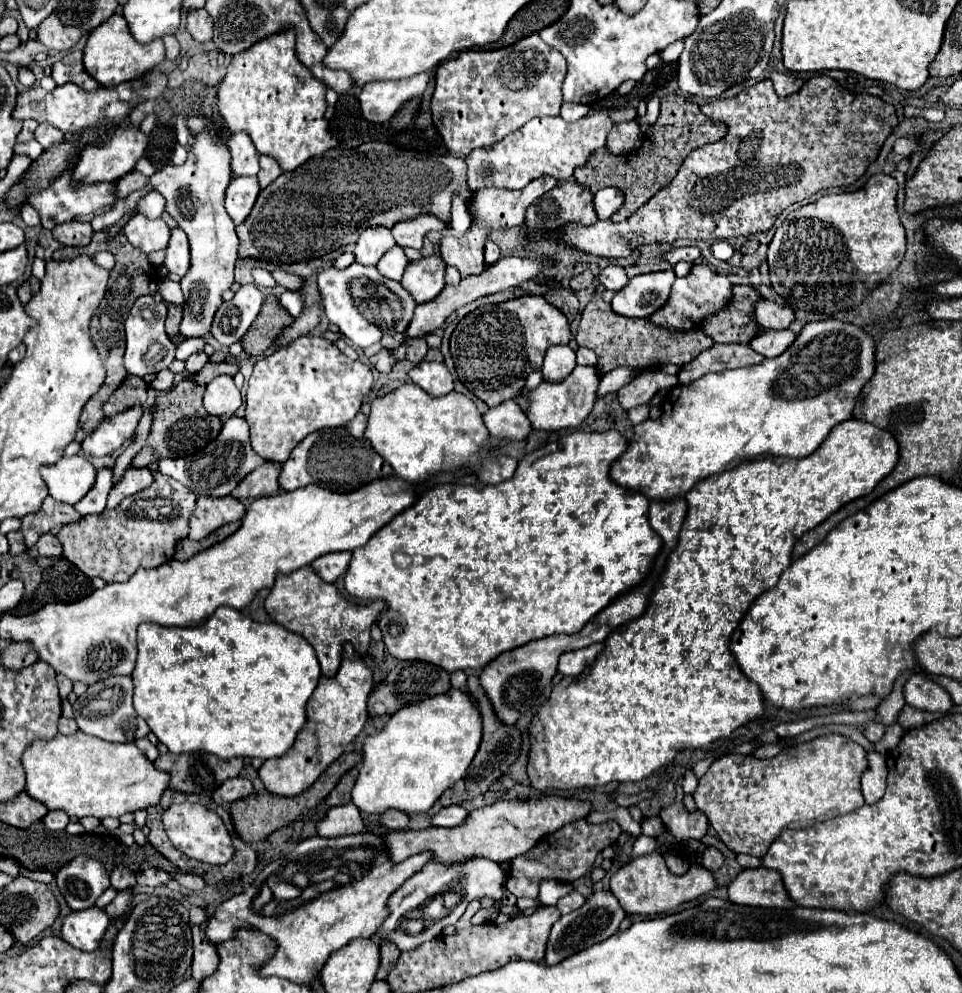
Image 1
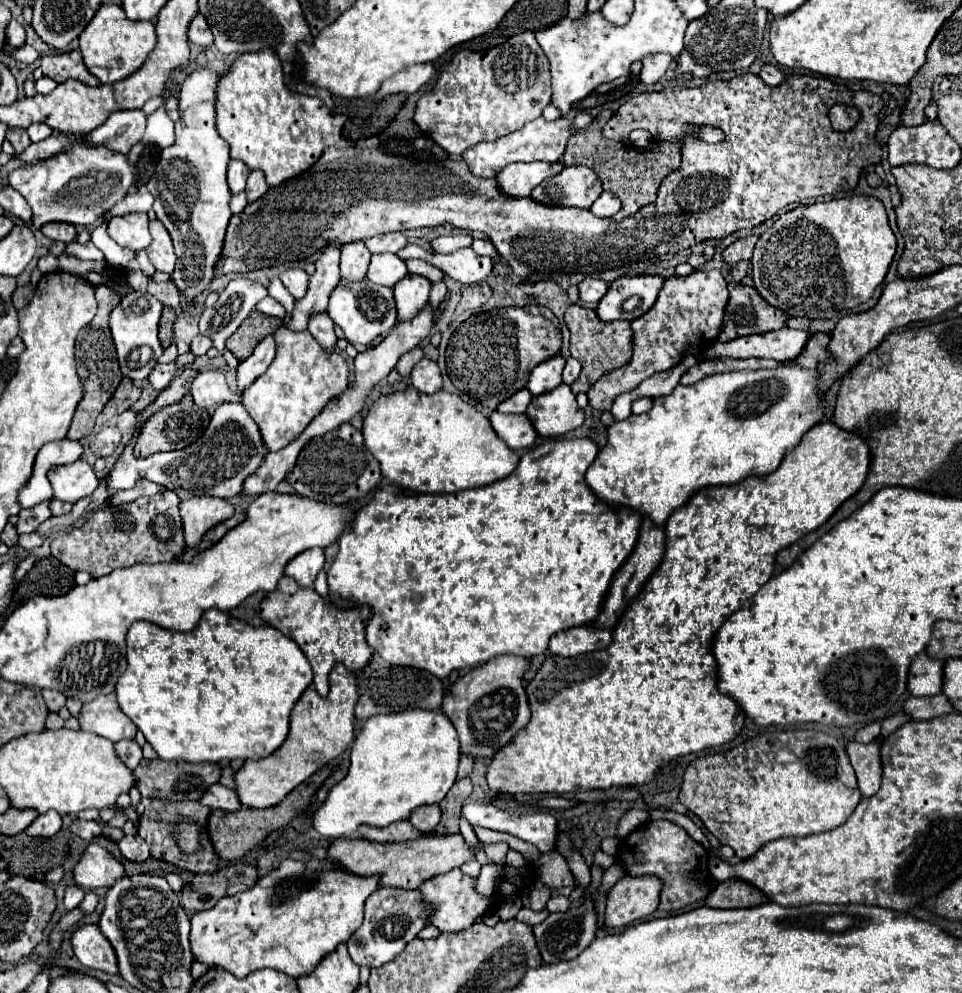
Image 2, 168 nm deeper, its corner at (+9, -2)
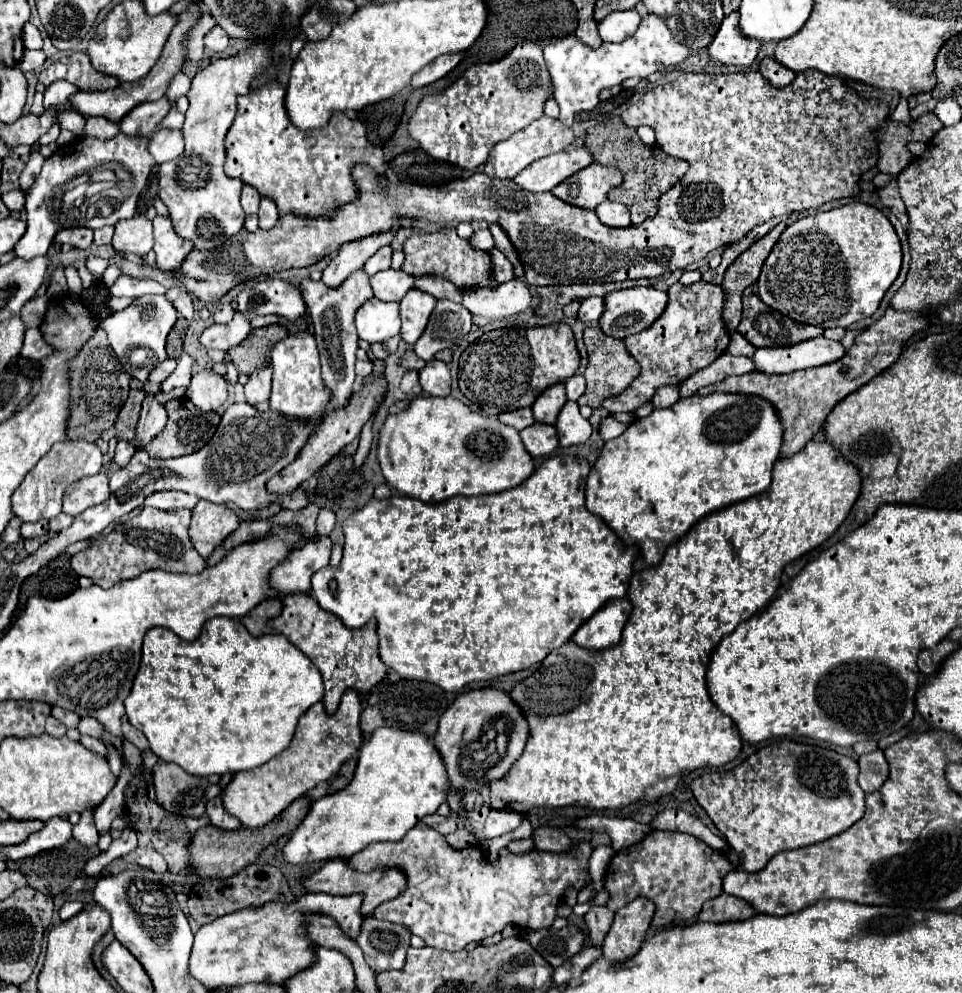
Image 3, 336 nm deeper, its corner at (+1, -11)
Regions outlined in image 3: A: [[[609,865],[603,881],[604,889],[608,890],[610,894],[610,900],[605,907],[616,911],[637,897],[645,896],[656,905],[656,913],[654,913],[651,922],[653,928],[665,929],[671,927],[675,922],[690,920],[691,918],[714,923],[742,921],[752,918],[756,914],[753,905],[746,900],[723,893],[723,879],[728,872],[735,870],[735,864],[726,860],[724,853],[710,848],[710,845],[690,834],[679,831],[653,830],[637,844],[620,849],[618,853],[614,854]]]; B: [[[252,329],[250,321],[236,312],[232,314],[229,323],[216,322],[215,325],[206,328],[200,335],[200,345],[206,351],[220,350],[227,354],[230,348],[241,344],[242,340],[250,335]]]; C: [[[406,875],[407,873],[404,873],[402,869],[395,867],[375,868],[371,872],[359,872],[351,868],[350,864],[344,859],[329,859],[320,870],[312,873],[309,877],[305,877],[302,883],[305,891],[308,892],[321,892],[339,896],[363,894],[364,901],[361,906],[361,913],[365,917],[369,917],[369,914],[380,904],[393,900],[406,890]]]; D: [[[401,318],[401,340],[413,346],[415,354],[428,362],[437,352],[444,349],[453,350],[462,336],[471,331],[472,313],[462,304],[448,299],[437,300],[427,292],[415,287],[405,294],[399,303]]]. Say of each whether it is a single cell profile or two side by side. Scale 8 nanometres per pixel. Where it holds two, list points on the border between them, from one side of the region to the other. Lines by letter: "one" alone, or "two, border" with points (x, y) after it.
A: two, border (722, 893), (708, 900), (701, 907), (697, 917)
B: one
C: one
D: two, border (436, 301), (423, 332), (413, 345)

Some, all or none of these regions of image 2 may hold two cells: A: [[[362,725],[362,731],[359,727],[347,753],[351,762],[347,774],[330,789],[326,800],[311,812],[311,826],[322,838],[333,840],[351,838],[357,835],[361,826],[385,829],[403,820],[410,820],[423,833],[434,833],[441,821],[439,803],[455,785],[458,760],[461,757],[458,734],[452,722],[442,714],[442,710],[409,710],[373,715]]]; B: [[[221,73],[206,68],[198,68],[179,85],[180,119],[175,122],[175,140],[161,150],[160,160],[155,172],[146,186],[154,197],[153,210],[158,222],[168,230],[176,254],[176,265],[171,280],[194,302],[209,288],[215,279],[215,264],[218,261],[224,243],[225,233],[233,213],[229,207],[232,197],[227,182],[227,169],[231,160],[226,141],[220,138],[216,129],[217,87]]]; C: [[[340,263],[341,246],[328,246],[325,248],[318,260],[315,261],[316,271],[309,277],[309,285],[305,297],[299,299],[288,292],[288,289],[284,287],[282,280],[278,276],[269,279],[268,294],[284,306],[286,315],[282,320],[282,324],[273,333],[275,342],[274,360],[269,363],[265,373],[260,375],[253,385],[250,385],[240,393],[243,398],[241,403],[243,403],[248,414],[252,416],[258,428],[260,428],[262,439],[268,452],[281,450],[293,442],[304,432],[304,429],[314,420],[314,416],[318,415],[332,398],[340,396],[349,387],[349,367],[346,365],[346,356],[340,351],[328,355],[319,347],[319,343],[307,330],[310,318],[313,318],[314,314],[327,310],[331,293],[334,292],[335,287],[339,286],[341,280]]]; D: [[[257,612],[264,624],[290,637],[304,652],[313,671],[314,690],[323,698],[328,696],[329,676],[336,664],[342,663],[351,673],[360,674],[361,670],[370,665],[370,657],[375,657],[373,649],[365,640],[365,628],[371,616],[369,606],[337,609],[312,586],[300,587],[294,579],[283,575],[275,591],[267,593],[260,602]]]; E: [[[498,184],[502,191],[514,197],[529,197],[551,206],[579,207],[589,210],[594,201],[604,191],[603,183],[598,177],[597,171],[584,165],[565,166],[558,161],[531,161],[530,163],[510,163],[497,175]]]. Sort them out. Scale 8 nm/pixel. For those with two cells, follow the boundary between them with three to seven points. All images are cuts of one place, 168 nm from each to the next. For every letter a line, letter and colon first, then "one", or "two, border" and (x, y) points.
A: two, border (438, 804), (431, 802), (420, 805), (411, 814), (409, 819)
B: one
C: two, border (297, 299), (293, 304), (288, 325), (294, 330), (306, 330)
D: one
E: two, border (564, 165), (556, 174), (543, 180), (531, 192), (531, 195)

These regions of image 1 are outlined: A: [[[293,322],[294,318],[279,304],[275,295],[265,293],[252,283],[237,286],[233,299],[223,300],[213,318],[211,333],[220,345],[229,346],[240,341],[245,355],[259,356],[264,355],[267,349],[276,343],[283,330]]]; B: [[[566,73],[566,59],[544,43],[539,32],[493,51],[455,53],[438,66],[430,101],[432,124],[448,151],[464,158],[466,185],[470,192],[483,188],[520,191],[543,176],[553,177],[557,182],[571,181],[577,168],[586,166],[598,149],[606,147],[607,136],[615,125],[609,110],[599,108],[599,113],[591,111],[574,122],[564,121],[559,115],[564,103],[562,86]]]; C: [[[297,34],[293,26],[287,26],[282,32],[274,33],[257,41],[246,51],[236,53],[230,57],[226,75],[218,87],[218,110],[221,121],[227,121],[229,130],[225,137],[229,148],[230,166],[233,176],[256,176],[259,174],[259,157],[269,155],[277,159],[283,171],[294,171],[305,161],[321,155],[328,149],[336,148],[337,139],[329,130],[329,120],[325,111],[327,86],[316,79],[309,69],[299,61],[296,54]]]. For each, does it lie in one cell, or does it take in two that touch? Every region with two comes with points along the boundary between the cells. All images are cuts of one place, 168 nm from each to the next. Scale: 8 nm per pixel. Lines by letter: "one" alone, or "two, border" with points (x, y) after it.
A: two, border (265, 293), (259, 312), (241, 341)
B: two, border (558, 115), (531, 118), (497, 142), (477, 147), (463, 157)
C: two, border (229, 134), (243, 131), (250, 138), (259, 154)

